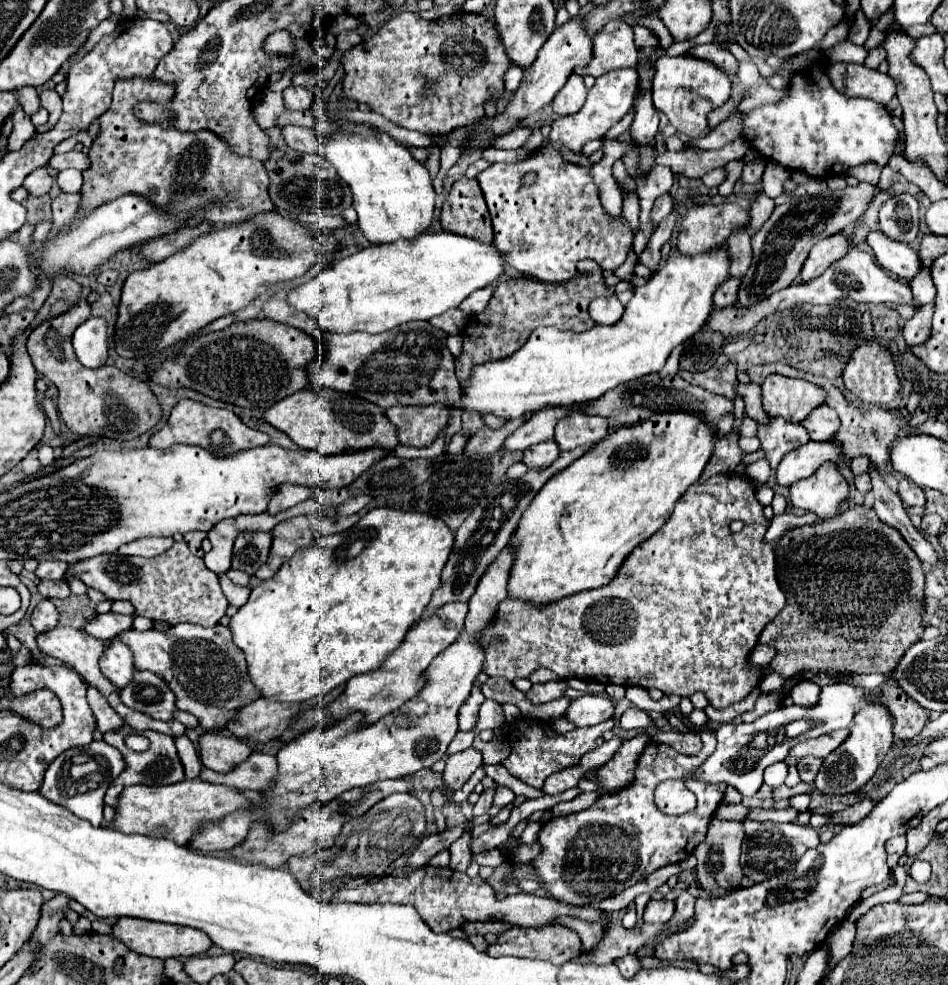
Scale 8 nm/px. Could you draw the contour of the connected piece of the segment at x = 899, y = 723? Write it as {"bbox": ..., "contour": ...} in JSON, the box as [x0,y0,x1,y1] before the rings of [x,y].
{"bbox":[874,684,928,740],"contour":[[[886,684],[886,686],[882,686],[882,692],[874,698],[884,700],[884,704],[888,704],[892,708],[894,736],[898,740],[908,740],[922,732],[928,714],[924,708],[920,708],[920,704],[916,704],[912,698],[904,696],[900,692],[900,688],[896,688],[894,684]]]}

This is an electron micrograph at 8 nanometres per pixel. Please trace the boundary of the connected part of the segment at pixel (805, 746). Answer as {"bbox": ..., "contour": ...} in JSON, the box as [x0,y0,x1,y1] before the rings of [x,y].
{"bbox":[790,730,848,758],"contour":[[[836,730],[832,734],[824,734],[818,738],[804,740],[790,750],[790,756],[794,756],[794,758],[804,758],[804,756],[826,758],[832,750],[836,750],[844,742],[846,736],[848,736],[848,730]]]}

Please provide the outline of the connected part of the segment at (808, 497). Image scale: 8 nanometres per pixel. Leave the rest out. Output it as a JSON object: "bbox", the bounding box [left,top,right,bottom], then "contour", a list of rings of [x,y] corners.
{"bbox":[790,462,848,520],"contour":[[[824,462],[812,476],[790,486],[790,502],[794,508],[814,512],[820,520],[834,518],[840,504],[848,498],[848,482],[834,462]]]}

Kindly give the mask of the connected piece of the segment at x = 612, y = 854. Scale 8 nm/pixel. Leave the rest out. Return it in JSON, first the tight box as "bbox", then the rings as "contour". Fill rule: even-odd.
{"bbox":[534,730,726,906],"contour":[[[704,730],[702,742],[704,746],[696,756],[684,756],[668,744],[650,742],[640,754],[634,780],[628,786],[600,796],[582,812],[564,818],[550,818],[542,826],[538,840],[544,850],[534,860],[534,866],[552,898],[570,904],[598,906],[604,898],[620,894],[654,870],[666,864],[678,864],[694,852],[696,844],[704,840],[704,832],[726,790],[724,784],[704,784],[686,778],[692,768],[698,768],[714,752],[714,732]],[[668,778],[684,780],[686,788],[698,800],[694,810],[680,816],[668,816],[656,806],[654,790]]]}

